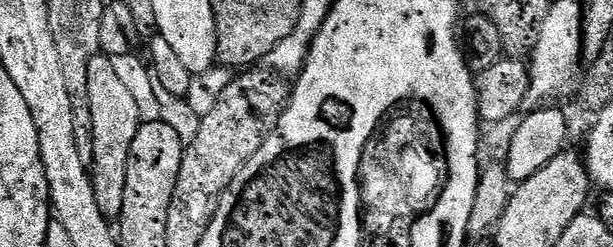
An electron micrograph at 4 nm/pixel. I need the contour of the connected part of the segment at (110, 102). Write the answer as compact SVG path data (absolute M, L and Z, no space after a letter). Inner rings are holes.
M100 54L87 64L87 92L91 104L91 179L95 190L95 204L99 204L99 212L103 212L105 218L117 220L123 212L123 188L127 184L127 156L131 152L131 140L135 140L135 132L142 122L134 97L118 79L111 57Z

